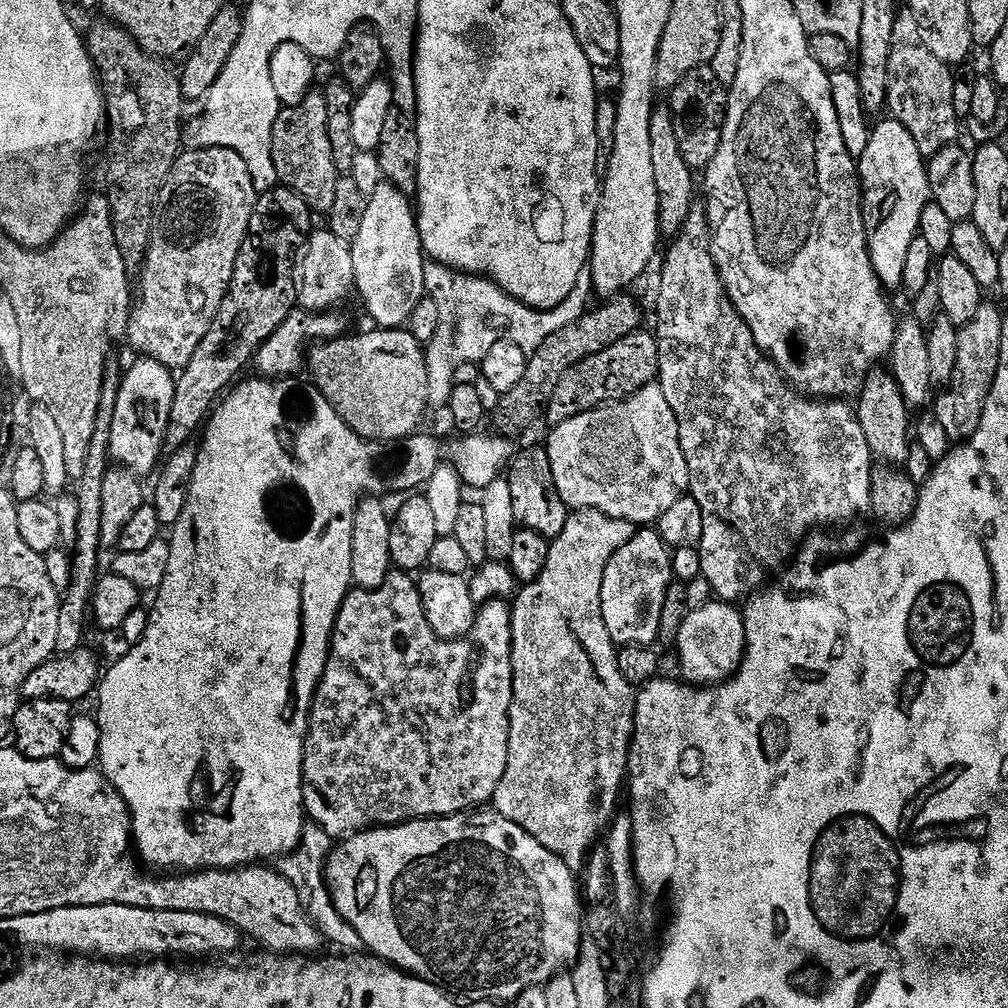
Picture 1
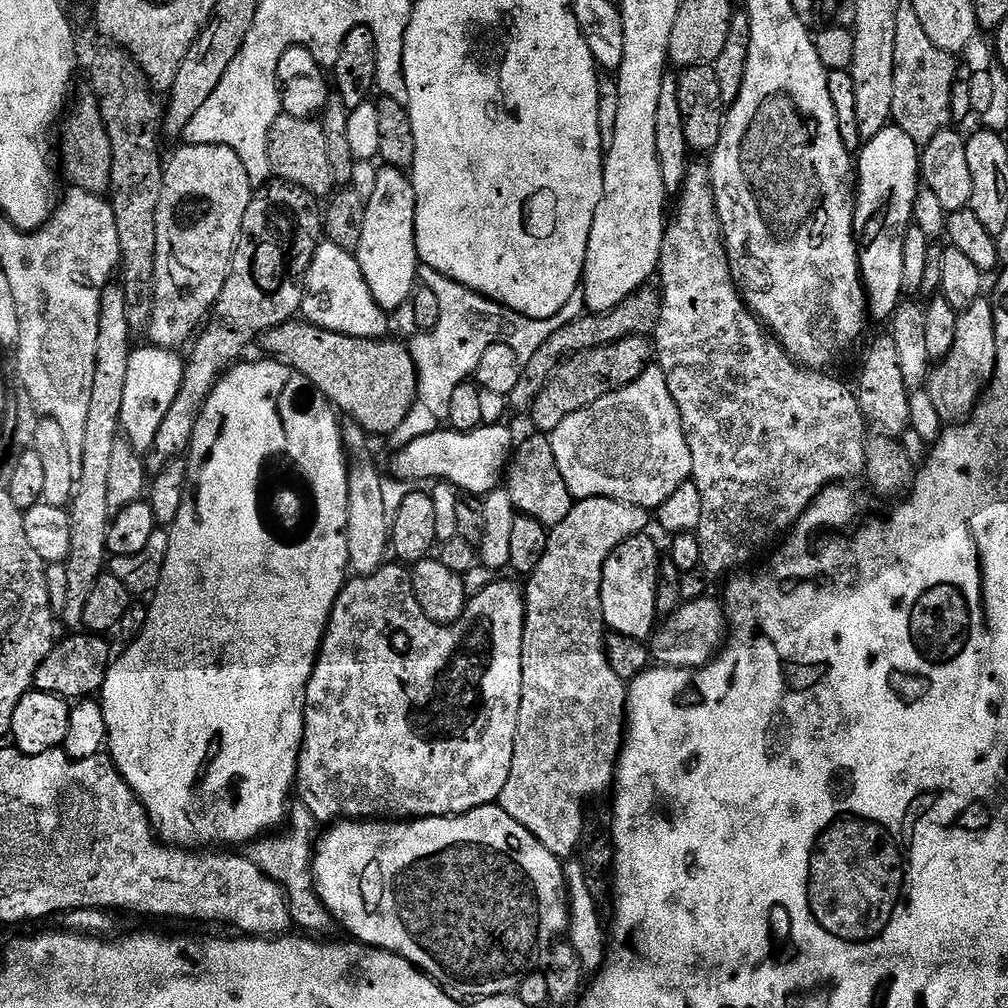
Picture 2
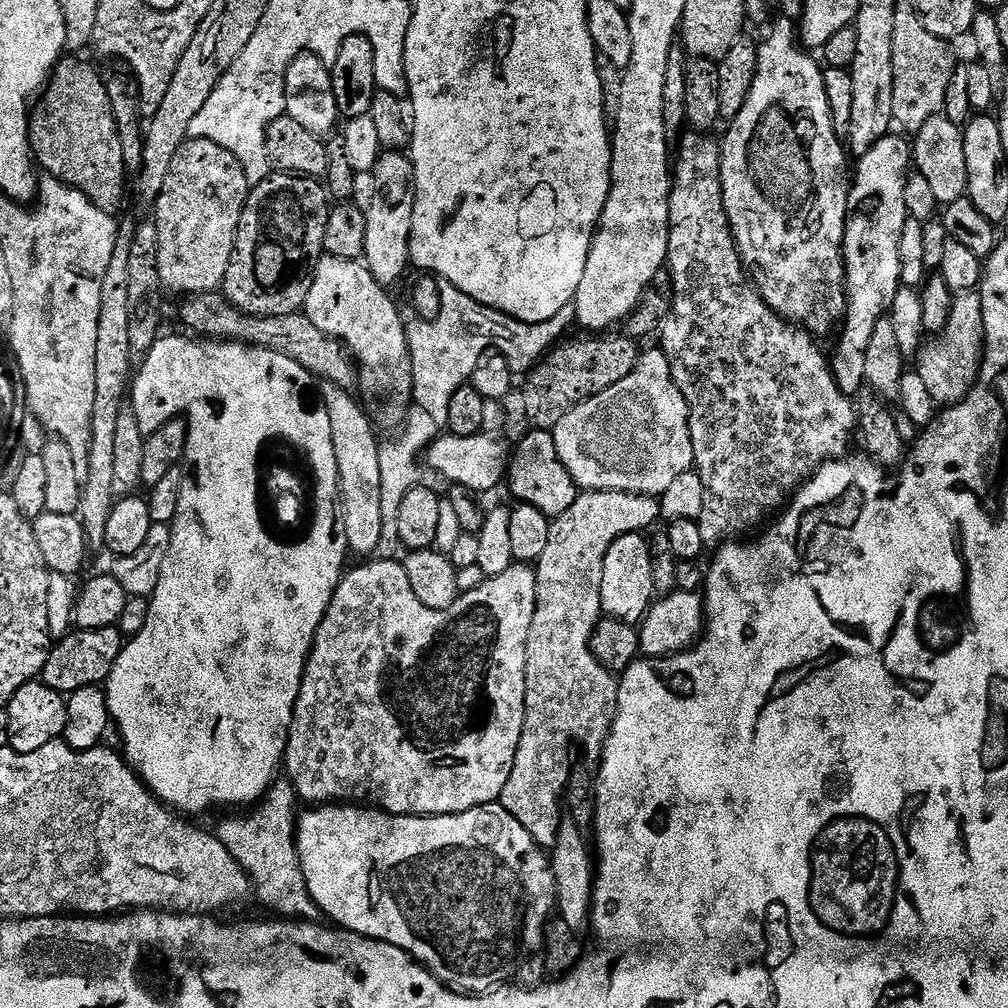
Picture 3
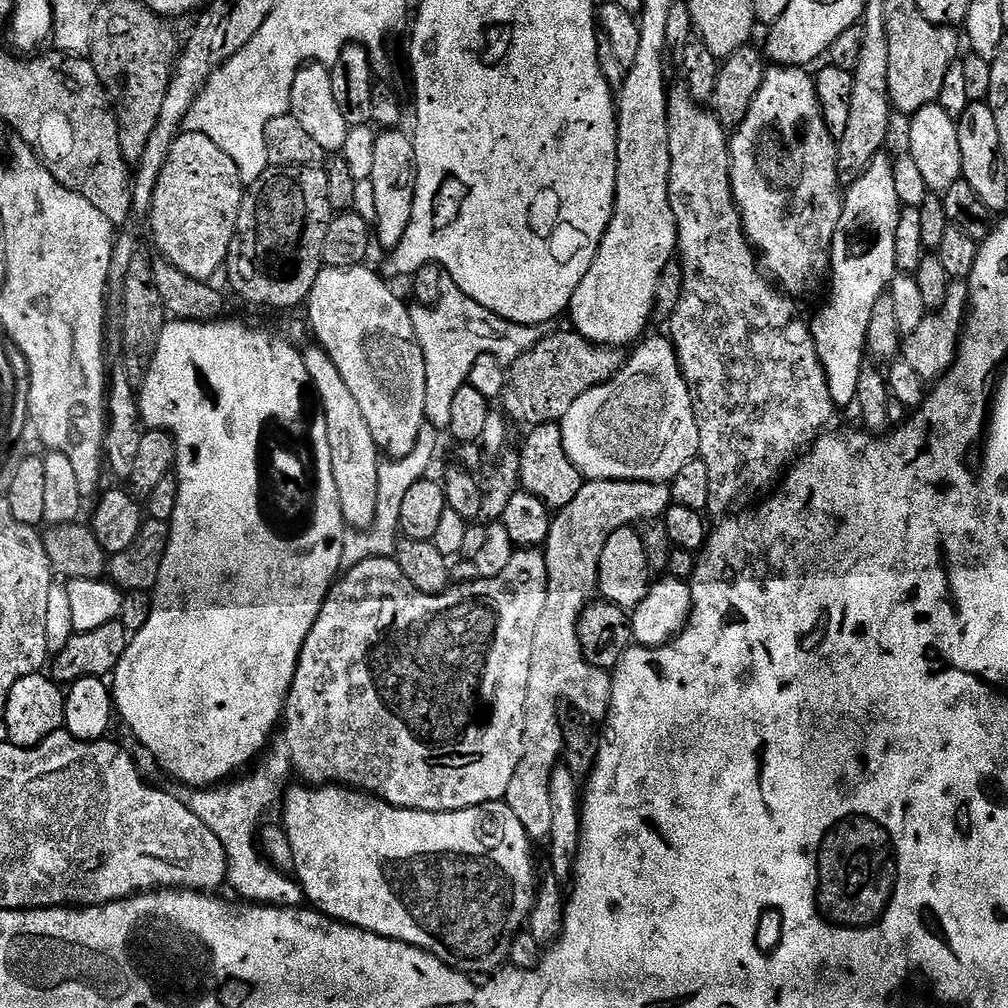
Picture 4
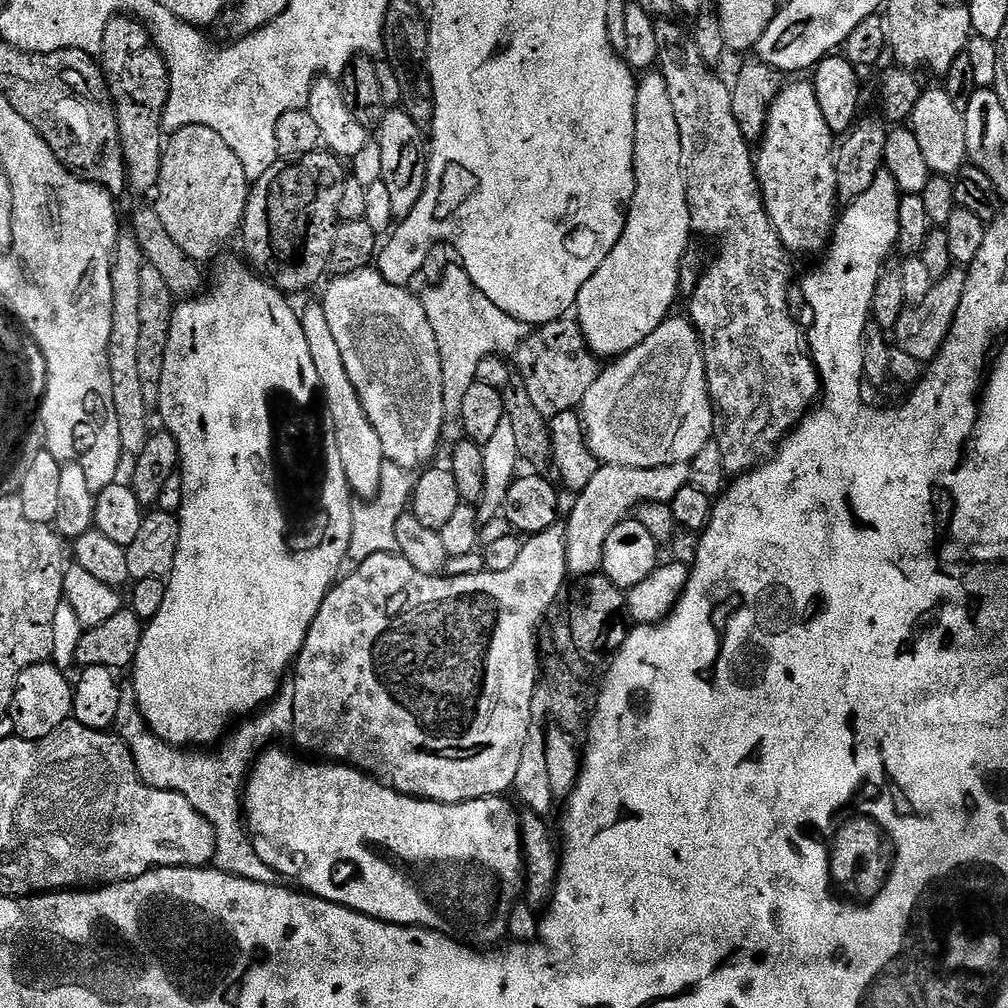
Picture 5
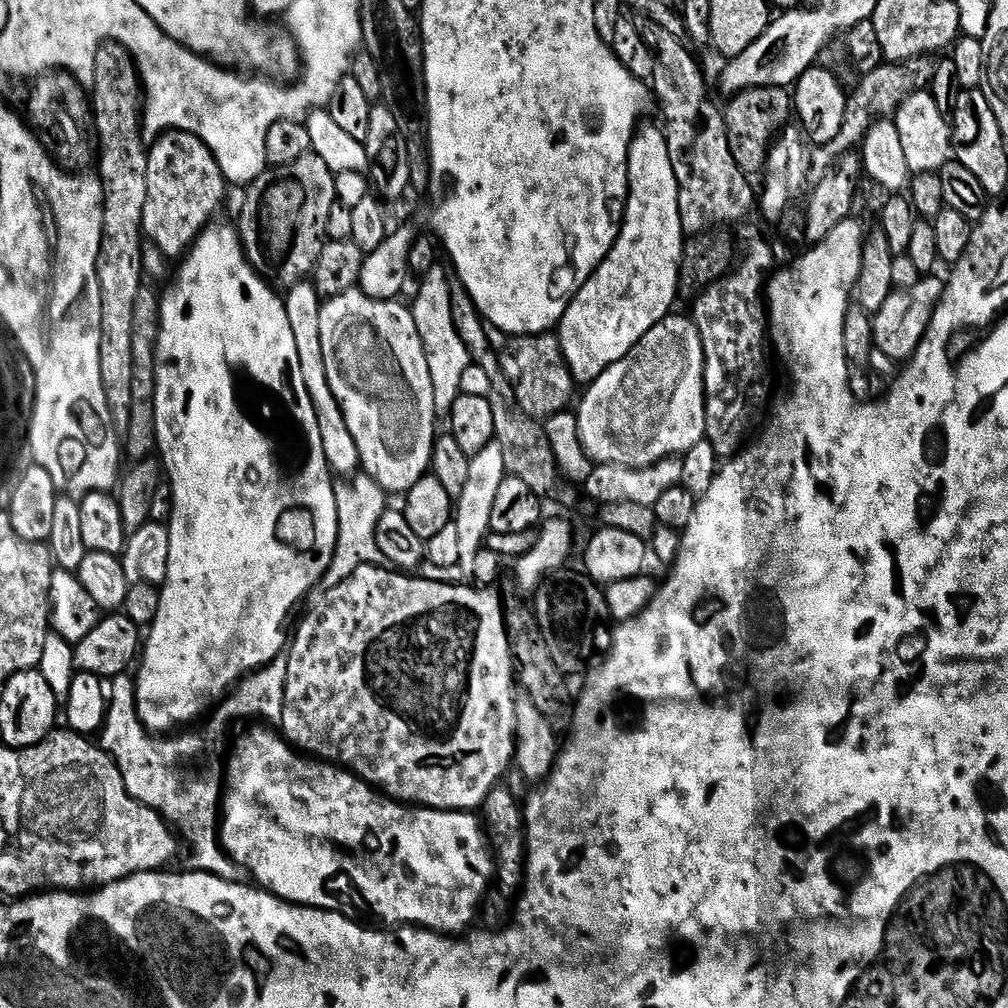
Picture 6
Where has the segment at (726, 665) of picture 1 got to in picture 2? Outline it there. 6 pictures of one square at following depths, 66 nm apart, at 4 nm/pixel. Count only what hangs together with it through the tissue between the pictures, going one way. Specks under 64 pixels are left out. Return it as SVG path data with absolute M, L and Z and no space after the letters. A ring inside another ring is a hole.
M692 600L680 607L655 629L650 640L650 656L666 668L705 668L726 640L726 621L721 601Z

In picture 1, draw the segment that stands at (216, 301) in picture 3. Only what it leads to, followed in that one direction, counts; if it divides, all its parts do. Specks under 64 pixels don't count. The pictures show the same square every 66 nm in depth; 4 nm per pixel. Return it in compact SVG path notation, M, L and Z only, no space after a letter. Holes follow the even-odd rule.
M372 328L370 332L352 336L345 334L338 339L319 341L309 349L306 366L316 384L315 389L323 394L359 437L375 443L400 442L419 429L418 424L429 407L431 377L426 371L425 351L425 347L406 328Z

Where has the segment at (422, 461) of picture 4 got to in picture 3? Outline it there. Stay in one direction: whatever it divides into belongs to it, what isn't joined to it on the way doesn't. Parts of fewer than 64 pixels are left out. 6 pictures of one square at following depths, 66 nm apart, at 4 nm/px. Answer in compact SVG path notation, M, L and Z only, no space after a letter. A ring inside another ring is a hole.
M415 404L409 407L404 422L406 422L406 428L399 440L383 441L379 448L379 465L382 475L382 539L378 542L374 553L379 560L393 560L399 555L398 550L401 551L402 545L398 538L398 513L403 499L410 490L421 483L418 454L421 455L442 432L442 426L425 409Z

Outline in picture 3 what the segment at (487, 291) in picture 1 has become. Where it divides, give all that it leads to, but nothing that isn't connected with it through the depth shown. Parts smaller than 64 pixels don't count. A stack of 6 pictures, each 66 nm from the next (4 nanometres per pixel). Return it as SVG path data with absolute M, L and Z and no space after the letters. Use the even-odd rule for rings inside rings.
M440 280L438 284L440 295L439 311L431 318L420 318L414 326L411 325L408 335L409 356L412 357L412 398L415 405L425 409L441 426L447 425L450 418L450 398L459 390L461 382L471 381L475 366L478 365L478 358L488 348L497 348L509 362L513 373L527 374L544 359L546 353L561 339L560 336L571 324L577 323L575 303L562 306L554 318L537 324L524 324L504 312L493 308L487 308L474 298L462 294L448 280Z

